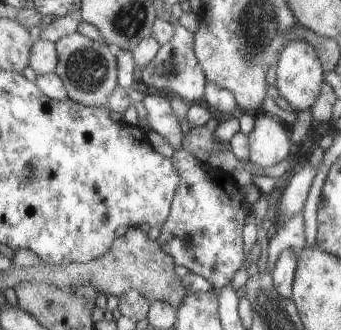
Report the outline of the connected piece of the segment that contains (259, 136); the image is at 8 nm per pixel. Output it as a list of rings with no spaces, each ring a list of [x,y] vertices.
[[[263,113],[255,117],[256,124],[249,134],[249,161],[260,167],[280,164],[292,153],[289,126],[274,116]]]

